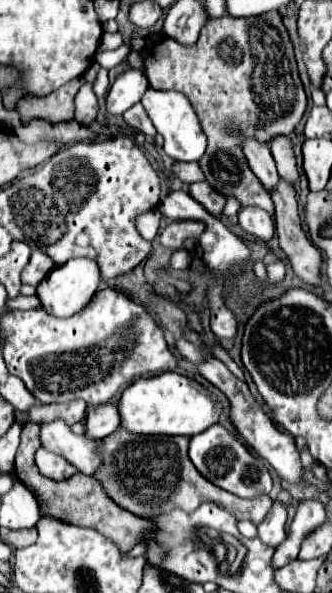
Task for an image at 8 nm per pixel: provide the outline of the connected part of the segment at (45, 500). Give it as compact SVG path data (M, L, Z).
M26 423L22 429L22 441L16 453L16 475L18 479L32 487L38 497L40 497L40 511L42 515L52 515L56 519L62 519L66 523L72 525L80 525L80 527L92 527L96 531L100 531L104 537L108 537L112 543L116 543L120 547L120 551L130 551L134 545L144 541L144 533L152 531L152 521L142 519L132 515L130 511L118 507L102 489L100 483L96 483L94 477L90 475L72 475L70 479L62 479L62 481L54 481L48 479L44 475L40 475L36 463L34 463L34 453L40 447L40 425L38 423Z

